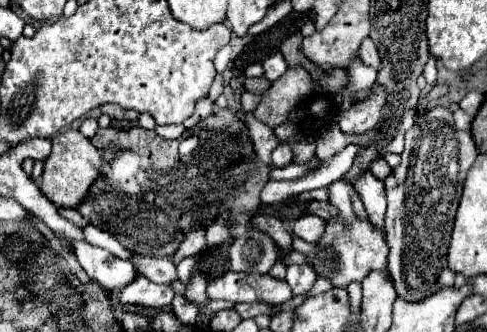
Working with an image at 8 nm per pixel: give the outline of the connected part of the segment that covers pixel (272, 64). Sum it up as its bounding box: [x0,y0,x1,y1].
[263,53,287,83]

